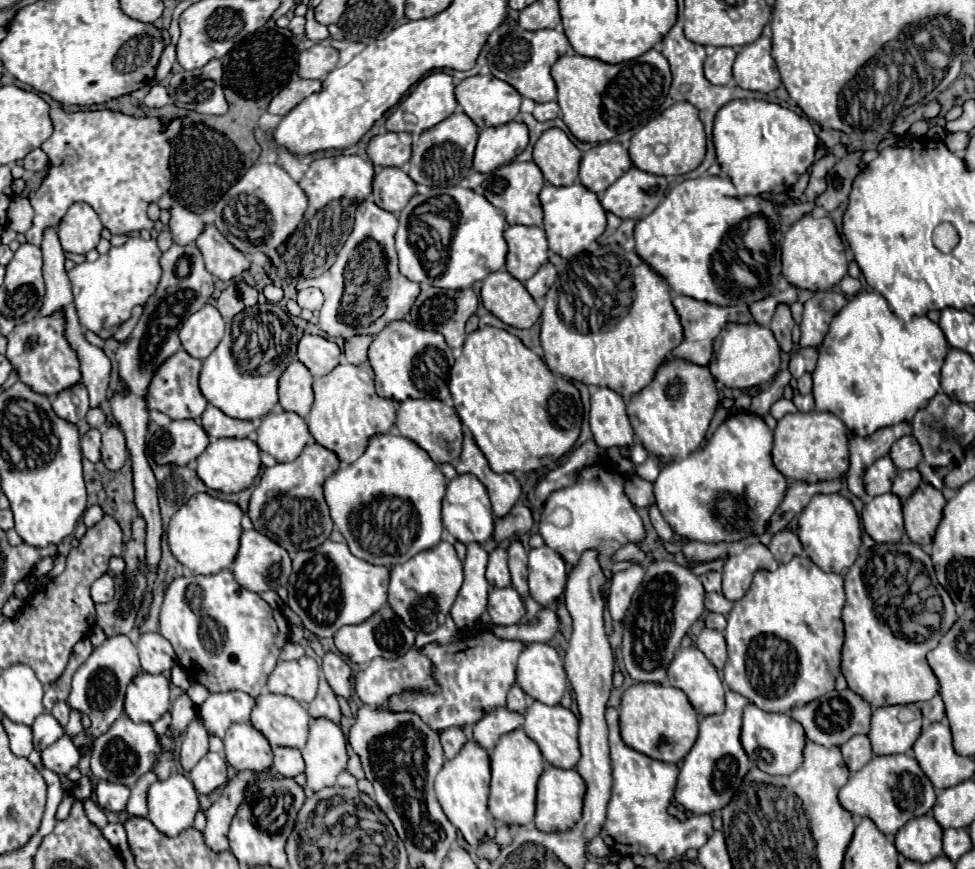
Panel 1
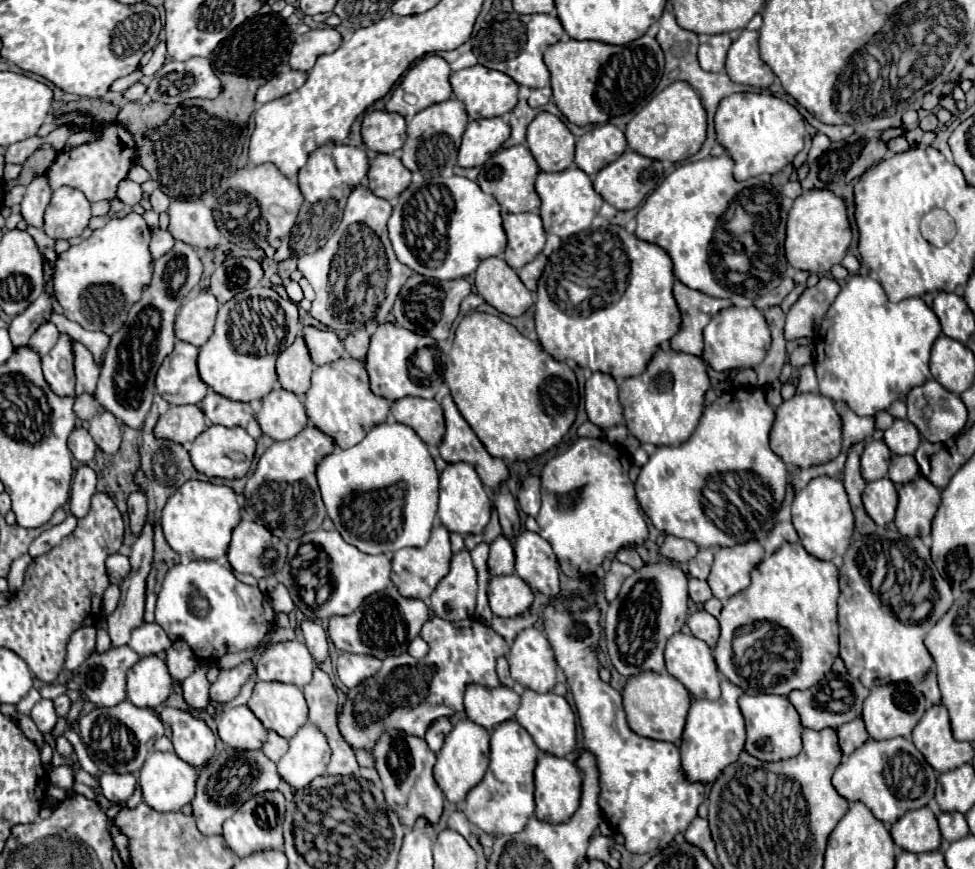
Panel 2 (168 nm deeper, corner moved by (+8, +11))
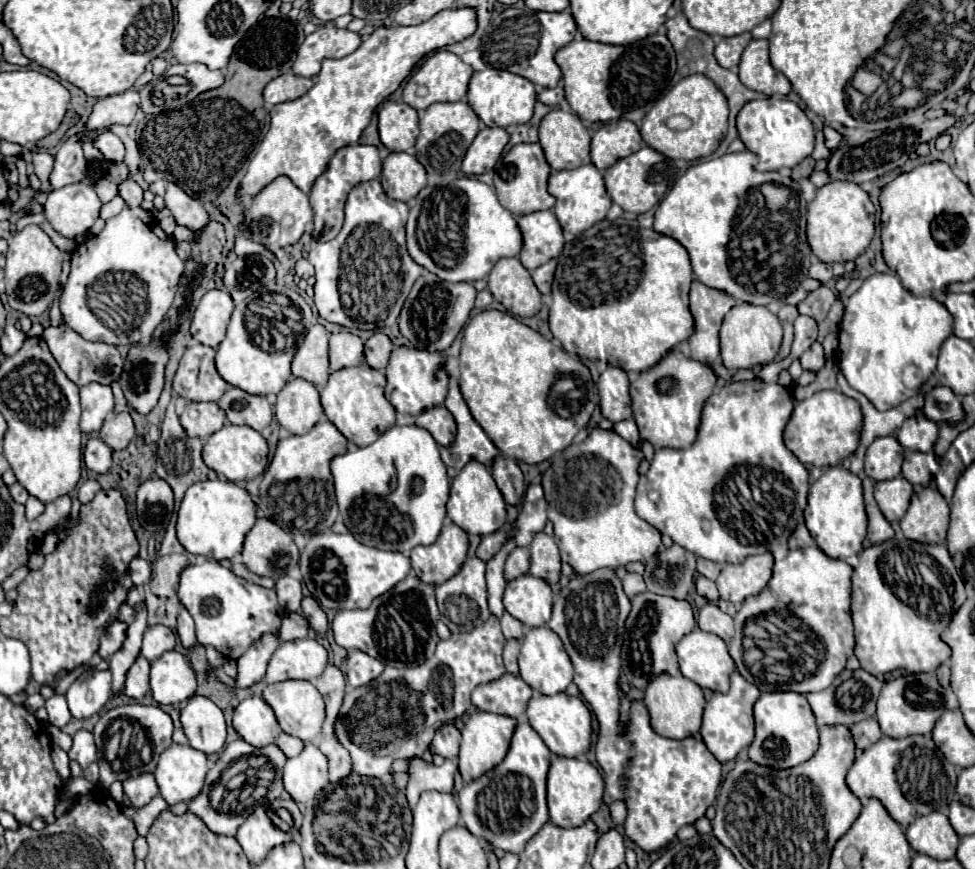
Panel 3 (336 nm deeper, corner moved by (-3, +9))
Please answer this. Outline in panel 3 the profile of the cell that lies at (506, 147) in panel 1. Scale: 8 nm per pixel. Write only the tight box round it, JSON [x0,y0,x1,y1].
[461,127,509,175]

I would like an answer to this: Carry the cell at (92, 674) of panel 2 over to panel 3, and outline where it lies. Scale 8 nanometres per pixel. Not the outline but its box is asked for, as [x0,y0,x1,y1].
[125,655,149,701]

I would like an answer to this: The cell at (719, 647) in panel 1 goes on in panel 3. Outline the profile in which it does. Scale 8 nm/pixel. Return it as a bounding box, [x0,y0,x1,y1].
[697,603,735,641]

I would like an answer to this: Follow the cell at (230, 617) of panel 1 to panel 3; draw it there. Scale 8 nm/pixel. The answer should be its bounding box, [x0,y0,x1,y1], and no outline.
[179,561,285,659]

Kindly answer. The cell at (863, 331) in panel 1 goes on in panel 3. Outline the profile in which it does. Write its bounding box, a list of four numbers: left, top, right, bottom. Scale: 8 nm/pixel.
[839,273,953,411]

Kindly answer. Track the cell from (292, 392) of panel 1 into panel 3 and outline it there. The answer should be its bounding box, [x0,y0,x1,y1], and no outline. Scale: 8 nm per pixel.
[293,325,329,387]

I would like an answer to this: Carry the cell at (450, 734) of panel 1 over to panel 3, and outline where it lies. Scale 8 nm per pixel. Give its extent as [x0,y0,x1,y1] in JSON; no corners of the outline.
[433,723,461,759]

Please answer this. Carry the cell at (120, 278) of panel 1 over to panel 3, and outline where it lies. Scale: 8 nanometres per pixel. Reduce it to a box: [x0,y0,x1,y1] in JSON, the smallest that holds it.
[61,207,183,345]

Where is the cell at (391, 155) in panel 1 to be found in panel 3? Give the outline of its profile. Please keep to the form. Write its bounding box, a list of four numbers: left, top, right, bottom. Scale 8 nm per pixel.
[379,101,419,151]

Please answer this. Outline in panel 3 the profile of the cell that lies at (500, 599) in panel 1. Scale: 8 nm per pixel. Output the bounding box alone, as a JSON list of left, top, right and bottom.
[503,575,553,627]

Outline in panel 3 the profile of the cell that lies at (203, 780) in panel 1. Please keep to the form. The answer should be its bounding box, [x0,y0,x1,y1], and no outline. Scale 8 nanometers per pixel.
[181,695,225,755]

